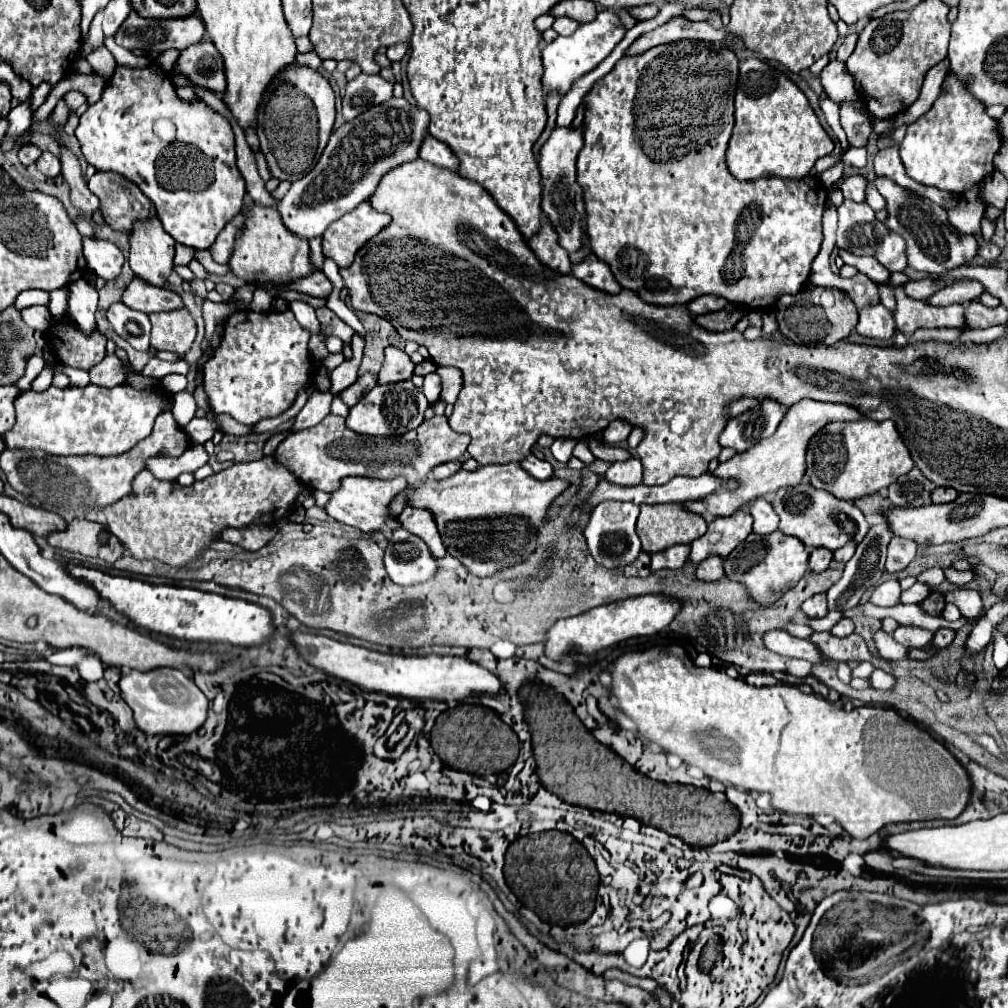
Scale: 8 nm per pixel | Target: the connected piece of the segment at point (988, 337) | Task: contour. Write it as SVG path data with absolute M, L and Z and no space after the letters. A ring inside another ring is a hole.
M998 325L986 329L967 330L960 336L959 341L962 343L975 342L987 343L991 342L1005 334L1005 325Z

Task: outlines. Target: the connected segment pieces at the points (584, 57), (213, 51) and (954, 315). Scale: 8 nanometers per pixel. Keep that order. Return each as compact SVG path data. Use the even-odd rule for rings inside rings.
M605 10L605 12L599 12L593 22L581 24L575 30L575 34L567 38L563 36L555 38L551 44L543 48L543 66L545 66L543 86L545 90L547 92L559 90L561 94L565 94L577 78L591 72L599 62L603 62L613 52L613 48L623 40L623 36L625 36L625 26L621 24L617 12Z
M209 40L187 46L179 54L179 68L199 86L205 86L213 92L225 90L225 70L221 54Z
M901 290L895 292L897 310L893 314L897 330L911 336L919 328L939 328L939 326L963 326L963 306L951 304L943 308L933 308L921 300L911 300Z

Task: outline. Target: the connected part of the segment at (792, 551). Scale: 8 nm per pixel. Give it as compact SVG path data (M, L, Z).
M775 530L773 534L767 536L757 536L749 534L743 544L739 544L725 560L725 576L733 582L739 582L747 588L749 598L753 602L769 606L775 600L779 600L787 590L795 588L795 584L801 580L801 576L807 572L807 560L809 552L805 546L801 546L799 538L789 538L787 534L781 534Z

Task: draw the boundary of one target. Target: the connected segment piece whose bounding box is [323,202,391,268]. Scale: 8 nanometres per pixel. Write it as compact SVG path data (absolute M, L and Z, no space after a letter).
M361 202L361 206L347 212L325 230L323 254L335 260L339 268L347 268L353 262L355 252L389 222L391 218L387 214L375 212L369 202Z

